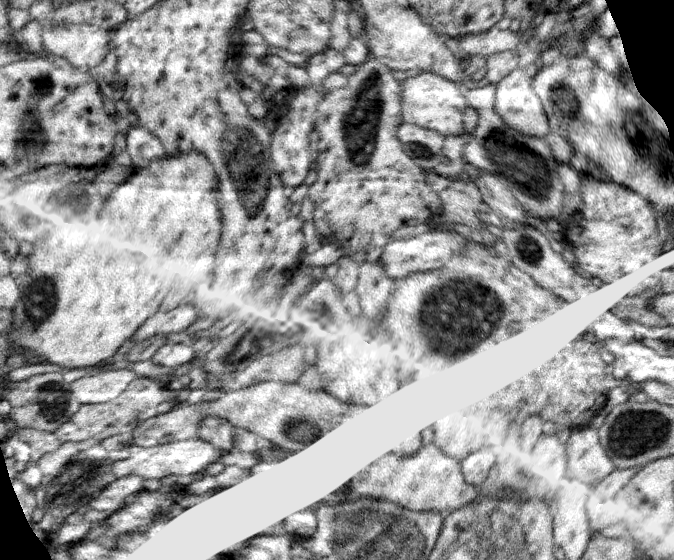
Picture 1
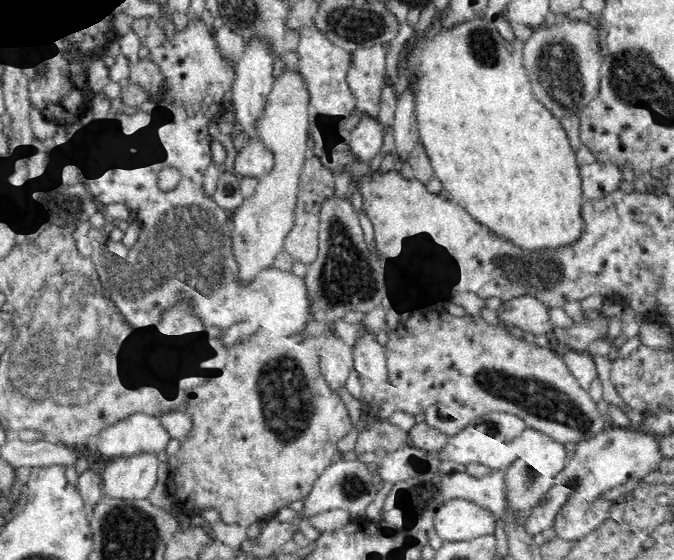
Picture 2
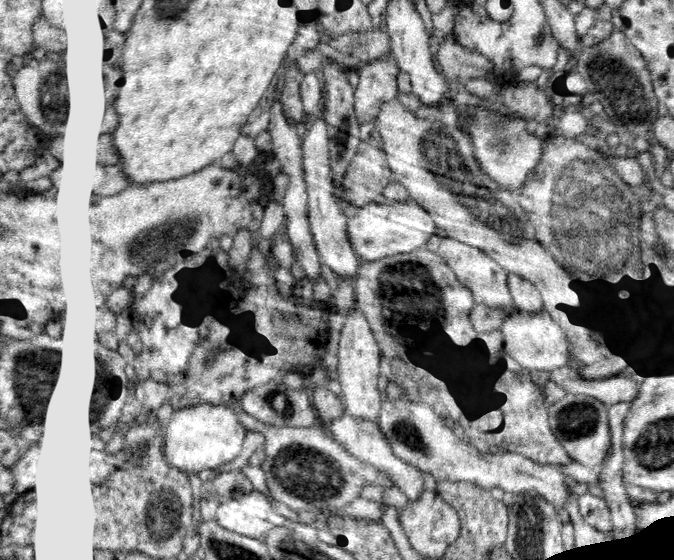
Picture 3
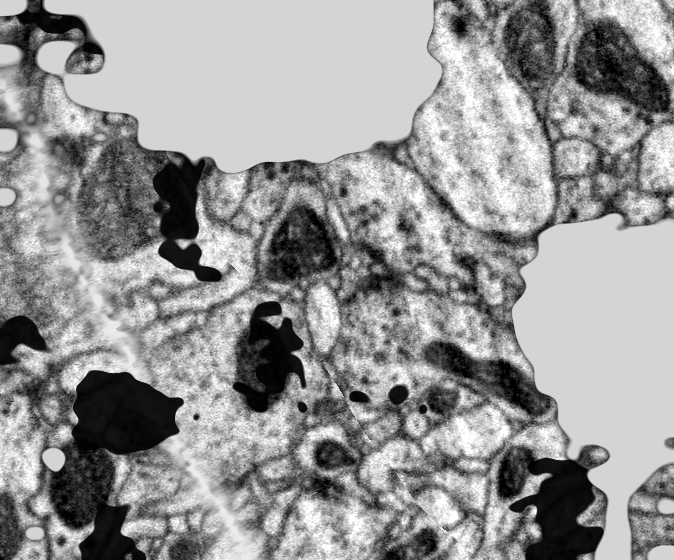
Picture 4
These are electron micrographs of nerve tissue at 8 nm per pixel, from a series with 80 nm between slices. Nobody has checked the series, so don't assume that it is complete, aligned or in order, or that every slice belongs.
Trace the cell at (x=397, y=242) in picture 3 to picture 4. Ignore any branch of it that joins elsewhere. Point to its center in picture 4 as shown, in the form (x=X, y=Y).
(x=136, y=214)

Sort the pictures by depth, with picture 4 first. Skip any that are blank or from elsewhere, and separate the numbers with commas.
4, 2, 1, 3

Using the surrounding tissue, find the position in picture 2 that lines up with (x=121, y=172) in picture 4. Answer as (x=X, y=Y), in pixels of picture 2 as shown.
(x=175, y=237)

